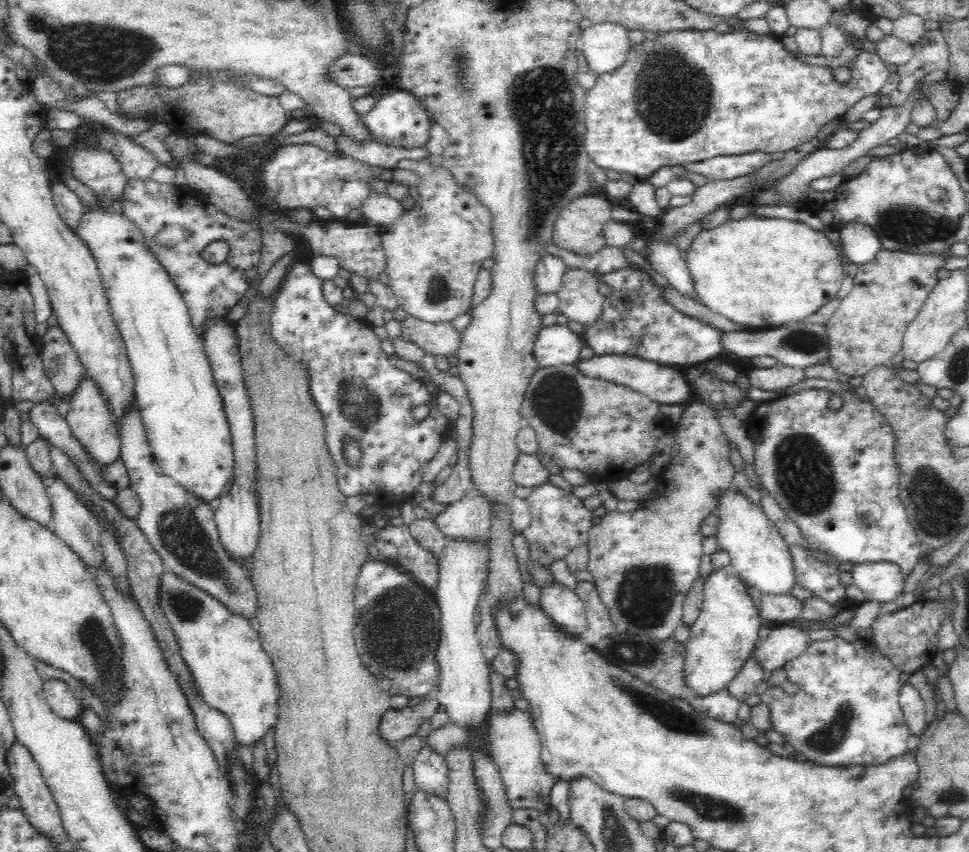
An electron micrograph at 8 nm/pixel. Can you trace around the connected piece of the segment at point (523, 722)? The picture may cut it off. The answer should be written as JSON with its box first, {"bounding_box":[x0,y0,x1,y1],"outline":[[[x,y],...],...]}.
{"bounding_box":[491,710,556,811],"outline":[[[520,710],[496,716],[492,714],[491,724],[492,755],[498,761],[504,787],[508,791],[508,801],[512,808],[528,807],[546,811],[551,802],[550,792],[556,784],[554,777],[546,772],[544,763],[539,755],[540,736],[530,724],[529,714]]]}

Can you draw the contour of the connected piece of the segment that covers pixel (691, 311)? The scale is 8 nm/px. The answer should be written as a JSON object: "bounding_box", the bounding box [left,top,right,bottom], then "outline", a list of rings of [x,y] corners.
{"bounding_box":[666,287,763,331],"outline":[[[666,287],[668,299],[672,301],[680,309],[680,311],[695,317],[698,320],[704,321],[716,328],[716,330],[731,330],[731,331],[756,331],[763,330],[762,327],[748,328],[744,323],[737,323],[729,318],[726,318],[720,313],[714,312],[710,307],[706,306],[699,298],[692,298],[684,295],[672,287]]]}

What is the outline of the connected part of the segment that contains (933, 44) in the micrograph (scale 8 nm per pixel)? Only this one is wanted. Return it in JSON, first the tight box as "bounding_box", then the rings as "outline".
{"bounding_box":[888,30,948,104],"outline":[[[928,30],[924,39],[913,45],[914,56],[906,64],[897,67],[898,86],[888,92],[889,104],[902,104],[915,84],[926,74],[948,64],[948,49],[940,30]]]}

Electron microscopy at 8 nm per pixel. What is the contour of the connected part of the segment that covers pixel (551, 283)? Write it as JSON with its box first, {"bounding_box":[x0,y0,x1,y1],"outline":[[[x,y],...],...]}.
{"bounding_box":[533,256,566,295],"outline":[[[556,256],[540,257],[533,270],[535,292],[541,295],[556,293],[566,270],[566,265]]]}

